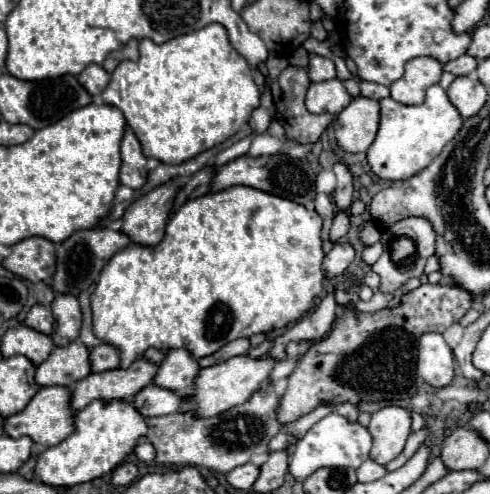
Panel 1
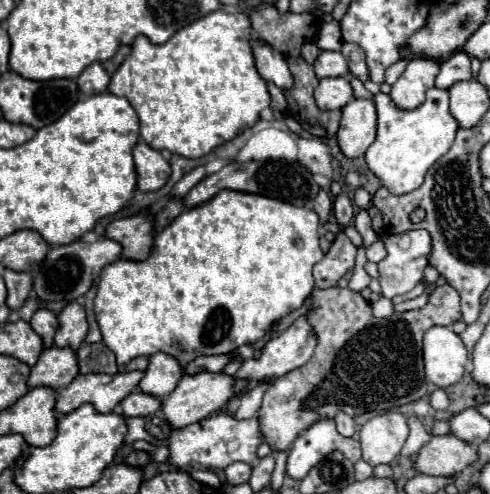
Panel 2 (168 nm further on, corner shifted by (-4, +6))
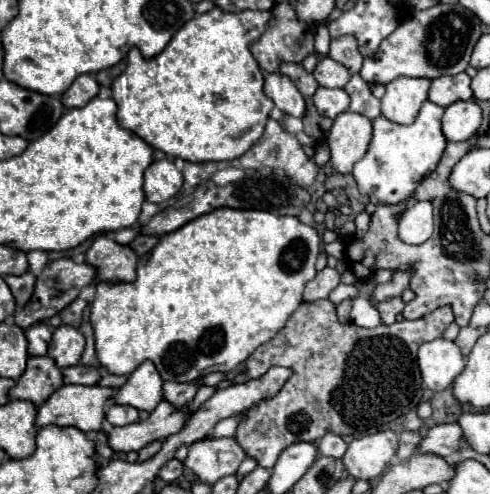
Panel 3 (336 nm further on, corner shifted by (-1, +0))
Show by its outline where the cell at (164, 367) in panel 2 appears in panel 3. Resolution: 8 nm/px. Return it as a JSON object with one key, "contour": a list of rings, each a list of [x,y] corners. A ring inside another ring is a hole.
{"contour":[[[147,360],[119,388],[115,402],[151,412],[163,400],[161,388],[163,388],[161,374],[157,372],[155,364]]]}

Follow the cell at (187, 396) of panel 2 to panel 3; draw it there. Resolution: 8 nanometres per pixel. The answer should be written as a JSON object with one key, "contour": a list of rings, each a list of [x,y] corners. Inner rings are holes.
{"contour":[[[161,400],[157,408],[143,422],[133,422],[121,428],[111,428],[109,446],[117,452],[139,452],[145,444],[153,440],[165,440],[171,434],[181,432],[189,418],[189,412],[177,412],[173,404]]]}

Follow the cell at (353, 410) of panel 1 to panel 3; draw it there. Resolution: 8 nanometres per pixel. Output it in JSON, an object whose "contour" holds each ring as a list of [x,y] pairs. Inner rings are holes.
{"contour":[[[327,432],[319,442],[317,442],[319,454],[323,456],[333,456],[333,458],[341,458],[347,450],[347,444],[341,436],[337,436],[335,432]]]}

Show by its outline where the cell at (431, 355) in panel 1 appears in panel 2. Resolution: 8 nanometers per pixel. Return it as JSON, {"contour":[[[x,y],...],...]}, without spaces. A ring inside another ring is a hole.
{"contour":[[[434,326],[424,334],[423,359],[426,380],[438,388],[446,388],[464,376],[468,352],[452,328]]]}

